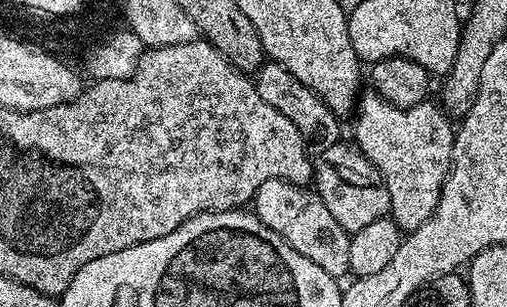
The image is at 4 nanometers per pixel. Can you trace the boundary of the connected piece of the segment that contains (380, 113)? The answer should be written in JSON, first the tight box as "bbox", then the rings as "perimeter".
{"bbox":[354,90,455,233],"perimeter":[[[367,90],[360,95],[357,101],[357,111],[354,113],[355,137],[354,143],[377,166],[383,176],[385,186],[389,190],[389,202],[392,220],[402,228],[404,233],[415,232],[434,212],[443,183],[447,181],[447,171],[451,168],[451,155],[455,141],[455,128],[449,119],[448,113],[438,103],[424,102],[412,108],[398,108],[386,104],[373,90]]]}

